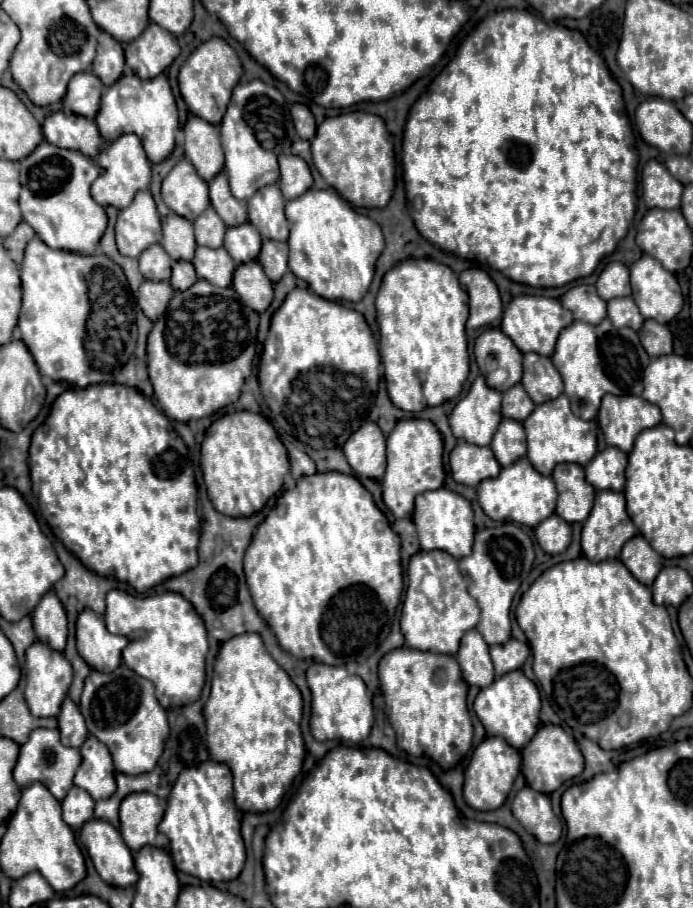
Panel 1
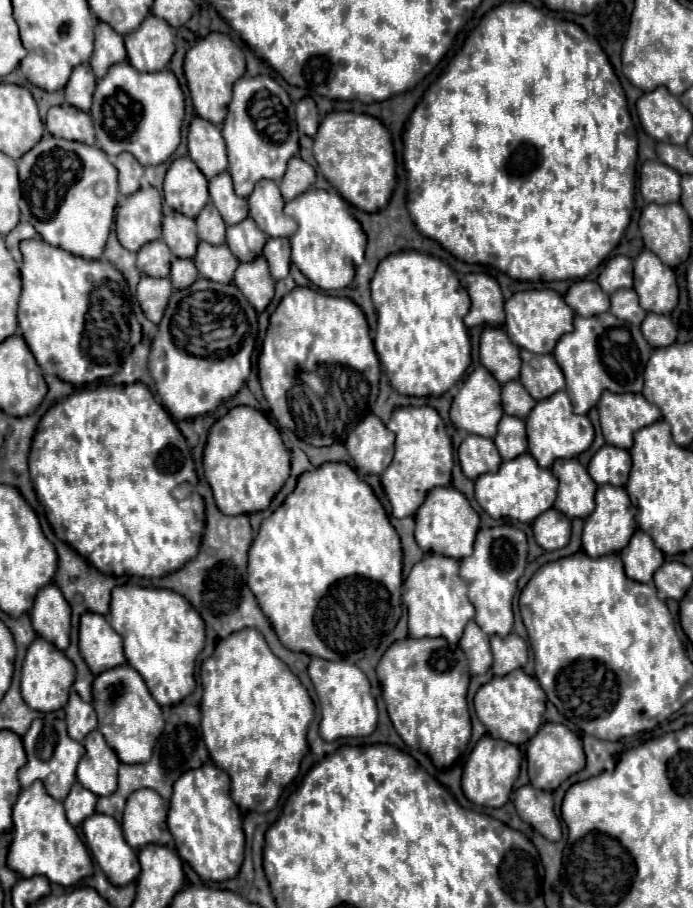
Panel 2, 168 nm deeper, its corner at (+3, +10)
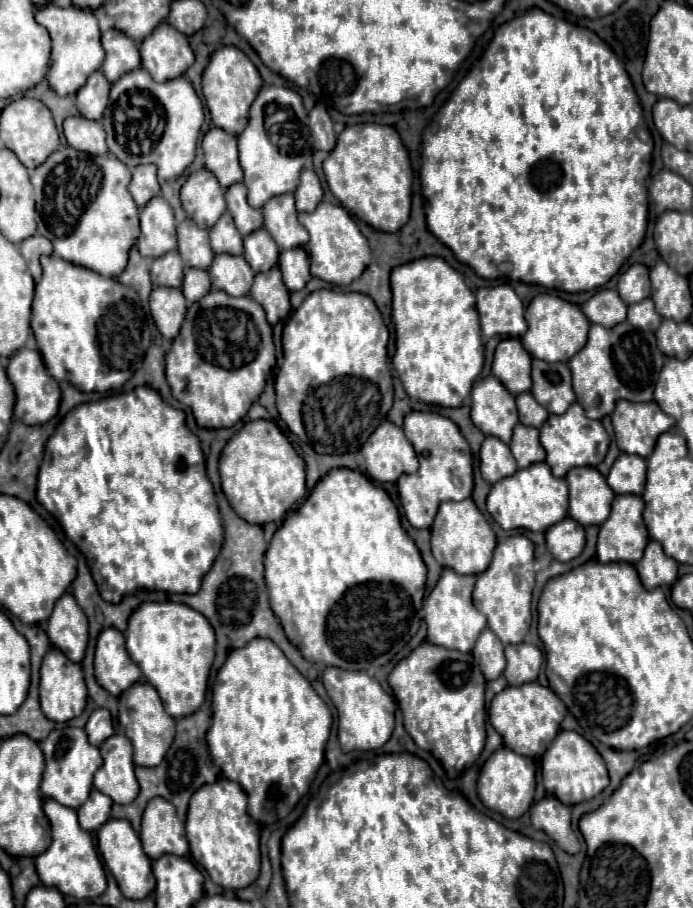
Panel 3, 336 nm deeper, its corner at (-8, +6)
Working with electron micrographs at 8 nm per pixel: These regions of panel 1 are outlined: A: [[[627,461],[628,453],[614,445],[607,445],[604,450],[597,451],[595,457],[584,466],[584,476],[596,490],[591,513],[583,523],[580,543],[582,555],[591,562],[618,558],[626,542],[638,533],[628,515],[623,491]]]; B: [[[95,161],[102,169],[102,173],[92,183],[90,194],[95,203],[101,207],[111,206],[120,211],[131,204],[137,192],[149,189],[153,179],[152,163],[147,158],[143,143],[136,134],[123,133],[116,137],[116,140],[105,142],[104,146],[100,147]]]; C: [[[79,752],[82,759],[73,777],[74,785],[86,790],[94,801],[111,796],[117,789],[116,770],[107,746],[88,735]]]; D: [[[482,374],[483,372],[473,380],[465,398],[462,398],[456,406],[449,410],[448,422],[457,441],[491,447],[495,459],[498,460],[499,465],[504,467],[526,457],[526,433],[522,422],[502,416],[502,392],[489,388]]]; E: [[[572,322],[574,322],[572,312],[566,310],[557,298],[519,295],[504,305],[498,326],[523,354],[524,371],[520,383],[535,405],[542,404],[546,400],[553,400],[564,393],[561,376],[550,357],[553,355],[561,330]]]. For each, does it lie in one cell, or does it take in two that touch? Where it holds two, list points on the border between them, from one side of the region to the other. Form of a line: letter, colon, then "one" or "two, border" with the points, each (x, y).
A: two, border (622, 490), (616, 491), (604, 488), (596, 491)
B: one
C: one
D: two, border (503, 416), (492, 434), (490, 446)
E: two, border (523, 354), (526, 351), (535, 351), (549, 357)

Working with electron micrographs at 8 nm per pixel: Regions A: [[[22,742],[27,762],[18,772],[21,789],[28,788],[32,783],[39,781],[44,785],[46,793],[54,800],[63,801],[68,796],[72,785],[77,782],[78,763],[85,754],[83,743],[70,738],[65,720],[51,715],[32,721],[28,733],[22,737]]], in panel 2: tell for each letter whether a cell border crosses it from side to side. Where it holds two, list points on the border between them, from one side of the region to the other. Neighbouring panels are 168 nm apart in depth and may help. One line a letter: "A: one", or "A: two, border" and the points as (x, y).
A: one

